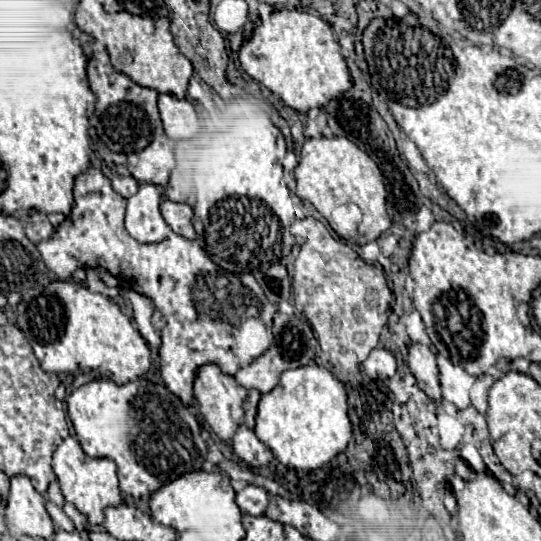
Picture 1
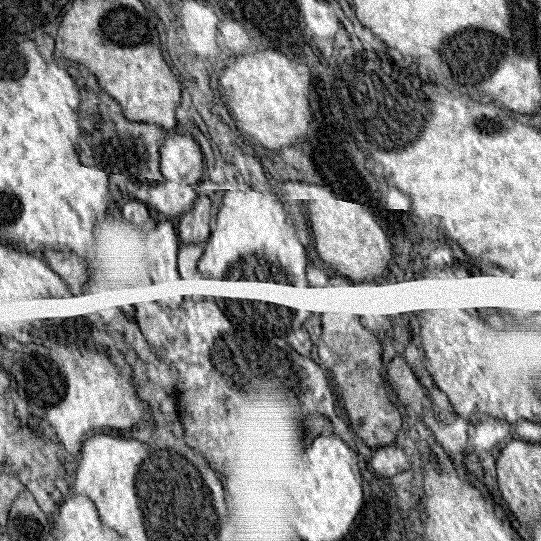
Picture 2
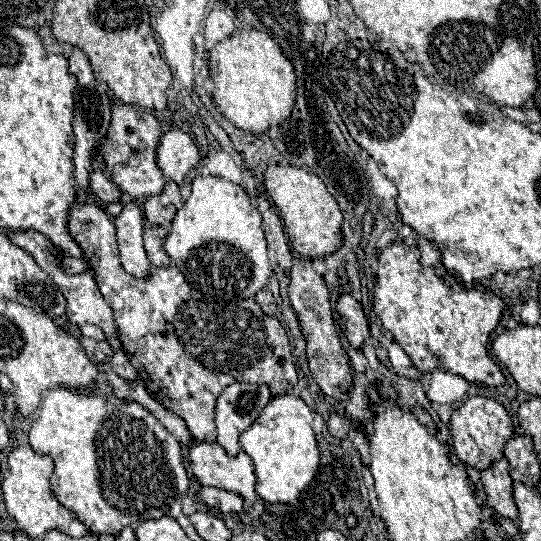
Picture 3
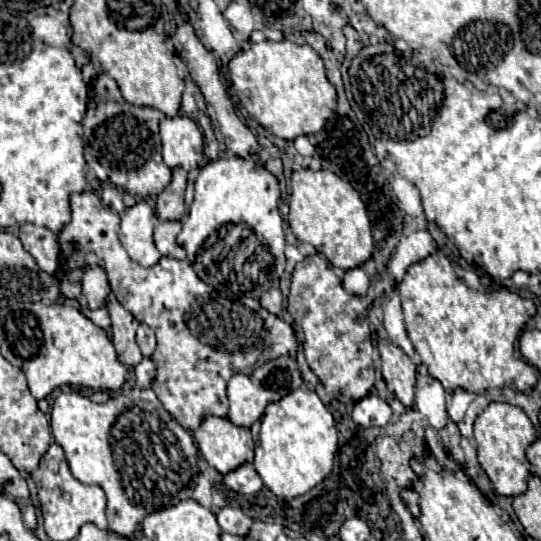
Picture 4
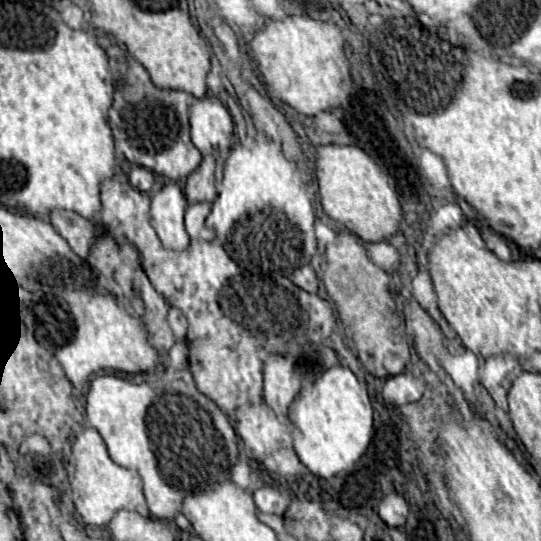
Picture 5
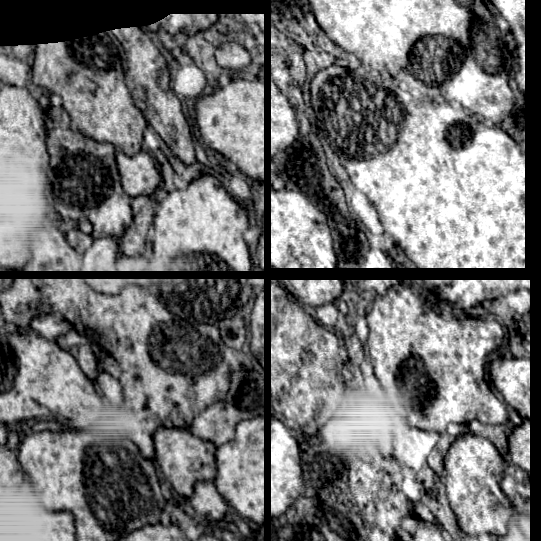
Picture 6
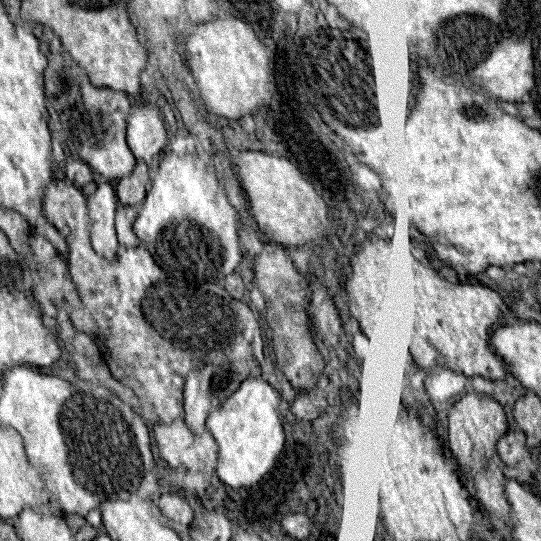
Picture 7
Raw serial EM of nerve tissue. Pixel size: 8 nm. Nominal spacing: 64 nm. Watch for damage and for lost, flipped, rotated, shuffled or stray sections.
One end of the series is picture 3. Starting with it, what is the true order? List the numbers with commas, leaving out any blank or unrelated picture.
3, 7, 2, 5, 4, 6, 1

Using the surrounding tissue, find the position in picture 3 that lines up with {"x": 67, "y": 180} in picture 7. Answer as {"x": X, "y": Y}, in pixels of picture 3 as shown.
{"x": 90, "y": 198}

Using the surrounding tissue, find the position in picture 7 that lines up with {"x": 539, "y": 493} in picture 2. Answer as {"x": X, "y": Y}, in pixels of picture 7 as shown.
{"x": 488, "y": 449}

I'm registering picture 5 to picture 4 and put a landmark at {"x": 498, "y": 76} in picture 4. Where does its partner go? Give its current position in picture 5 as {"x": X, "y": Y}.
{"x": 524, "y": 47}

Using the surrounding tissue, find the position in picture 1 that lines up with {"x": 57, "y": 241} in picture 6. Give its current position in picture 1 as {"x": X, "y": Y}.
{"x": 102, "y": 189}

